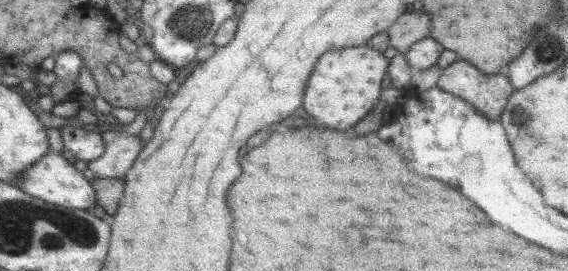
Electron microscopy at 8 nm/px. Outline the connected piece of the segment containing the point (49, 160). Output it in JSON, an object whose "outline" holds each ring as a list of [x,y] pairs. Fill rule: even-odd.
{"outline":[[[54,149],[50,150],[44,157],[41,157],[21,174],[18,188],[38,199],[43,199],[56,205],[89,211],[96,205],[96,190],[94,190],[93,183],[90,183],[84,177],[84,173],[78,171],[74,164],[70,163],[62,155],[62,152],[58,153]]]}

